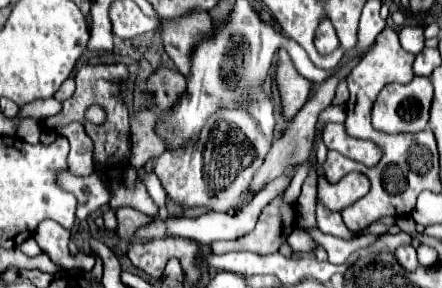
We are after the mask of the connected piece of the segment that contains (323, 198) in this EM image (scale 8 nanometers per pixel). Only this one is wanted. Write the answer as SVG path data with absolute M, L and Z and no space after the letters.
M351 172L337 183L330 183L326 178L318 177L318 202L330 210L340 212L342 208L354 204L360 196L366 196L370 190L370 180L364 174Z

